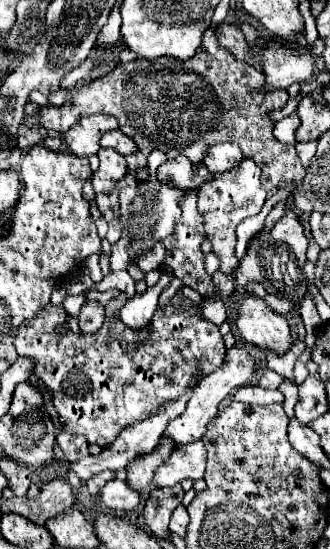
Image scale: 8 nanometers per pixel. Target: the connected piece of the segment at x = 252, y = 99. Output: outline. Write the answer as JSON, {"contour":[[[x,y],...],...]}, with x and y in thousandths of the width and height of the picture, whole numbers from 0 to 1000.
{"contour":[[[627,51],[615,80],[585,106],[421,106],[397,117],[355,117],[324,138],[227,160],[185,193],[124,193],[112,211],[70,204],[64,226],[124,226],[142,237],[197,240],[258,211],[348,211],[361,233],[415,262],[415,277],[379,284],[391,299],[445,295],[445,284],[470,270],[512,277],[512,270],[561,270],[585,259],[633,266],[718,259],[736,288],[773,291],[773,299],[797,310],[788,332],[821,357],[852,332],[915,332],[924,310],[894,266],[833,255],[833,226],[809,215],[809,204],[833,200],[833,189],[864,189],[876,171],[870,164],[827,164],[809,171],[779,168],[797,164],[797,149],[791,128],[694,102],[688,87],[676,87],[658,73],[658,55]]]}

